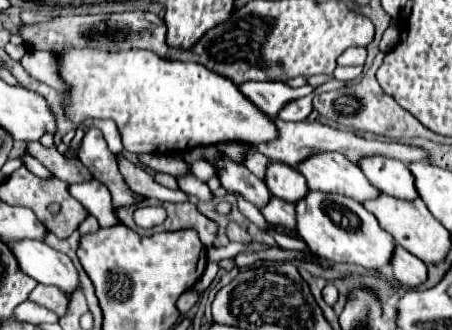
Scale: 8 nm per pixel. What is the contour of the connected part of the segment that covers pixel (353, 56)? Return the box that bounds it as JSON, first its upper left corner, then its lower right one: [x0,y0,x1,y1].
[338,48,366,66]

